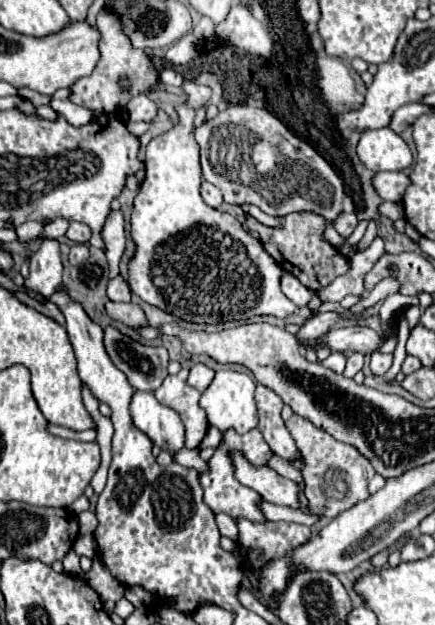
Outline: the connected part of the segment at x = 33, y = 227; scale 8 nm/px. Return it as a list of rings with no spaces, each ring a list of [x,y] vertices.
[[[28,221],[28,223],[24,223],[24,225],[20,225],[18,229],[16,229],[16,233],[18,233],[18,239],[20,241],[30,241],[30,239],[36,239],[38,235],[40,235],[40,231],[42,231],[42,223],[38,223],[38,221]]]

